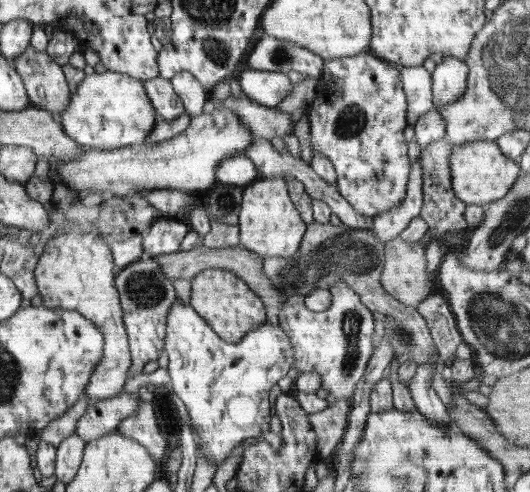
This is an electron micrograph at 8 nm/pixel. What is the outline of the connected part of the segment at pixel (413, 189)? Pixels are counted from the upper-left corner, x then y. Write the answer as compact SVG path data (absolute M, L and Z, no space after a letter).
M418 156L416 162L412 164L408 185L405 188L406 195L404 195L402 203L398 207L390 209L390 211L374 215L371 230L374 232L374 236L384 245L386 242L390 242L392 238L400 236L401 232L410 224L410 221L420 216L424 204L420 159L422 159L422 156Z

